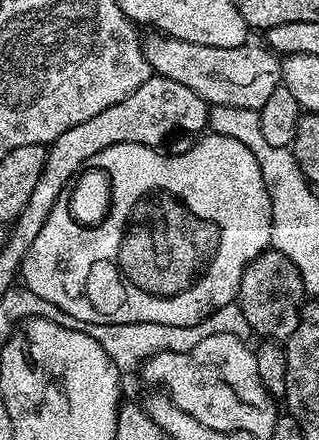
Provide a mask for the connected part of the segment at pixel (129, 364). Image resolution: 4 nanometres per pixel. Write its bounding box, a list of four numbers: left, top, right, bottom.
[87,303,251,371]

